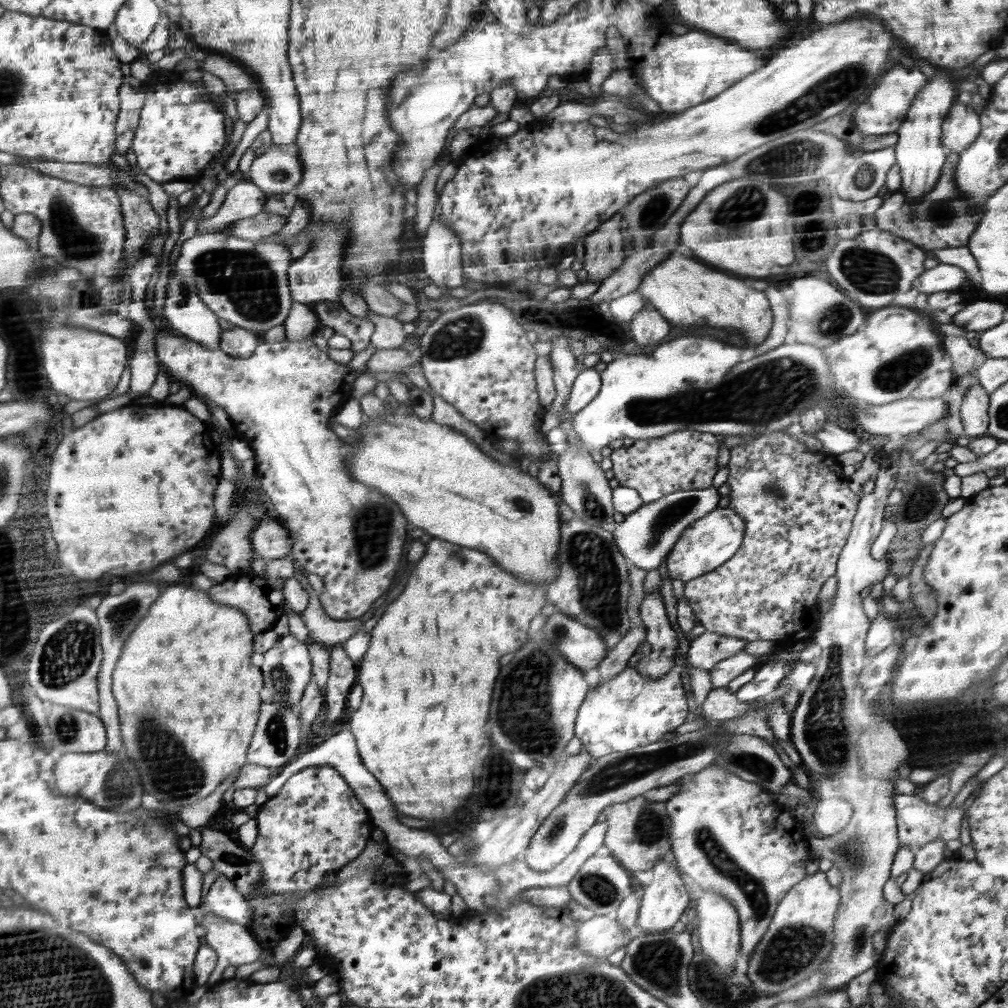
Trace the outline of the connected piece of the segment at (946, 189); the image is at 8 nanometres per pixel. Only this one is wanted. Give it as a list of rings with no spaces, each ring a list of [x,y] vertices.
[[[957,152],[949,154],[942,177],[939,178],[933,192],[929,192],[919,202],[907,202],[901,189],[892,192],[873,214],[876,226],[880,230],[890,231],[926,250],[967,246],[969,238],[973,236],[981,222],[985,207],[984,202],[977,202],[977,204],[967,202],[967,198],[957,189],[954,175],[959,160],[960,154]]]

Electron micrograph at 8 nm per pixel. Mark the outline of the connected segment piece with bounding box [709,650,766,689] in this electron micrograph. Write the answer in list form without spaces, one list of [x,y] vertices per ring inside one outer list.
[[[744,650],[718,662],[709,670],[712,689],[727,687],[728,683],[732,682],[739,674],[752,668],[757,662],[764,662],[765,658],[760,654],[750,654]]]

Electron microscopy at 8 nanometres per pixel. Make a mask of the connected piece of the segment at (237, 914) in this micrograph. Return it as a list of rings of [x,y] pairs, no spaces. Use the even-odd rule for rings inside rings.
[[[221,874],[218,877],[200,910],[202,914],[198,918],[203,918],[203,920],[207,914],[215,914],[232,922],[242,923],[246,927],[251,923],[249,922],[248,900],[238,888],[237,882],[226,875]]]

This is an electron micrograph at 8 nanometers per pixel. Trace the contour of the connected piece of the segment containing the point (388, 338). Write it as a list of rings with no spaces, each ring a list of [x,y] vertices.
[[[368,311],[370,322],[375,324],[371,343],[377,350],[398,349],[405,343],[407,334],[402,329],[403,322],[390,316],[380,316]]]

